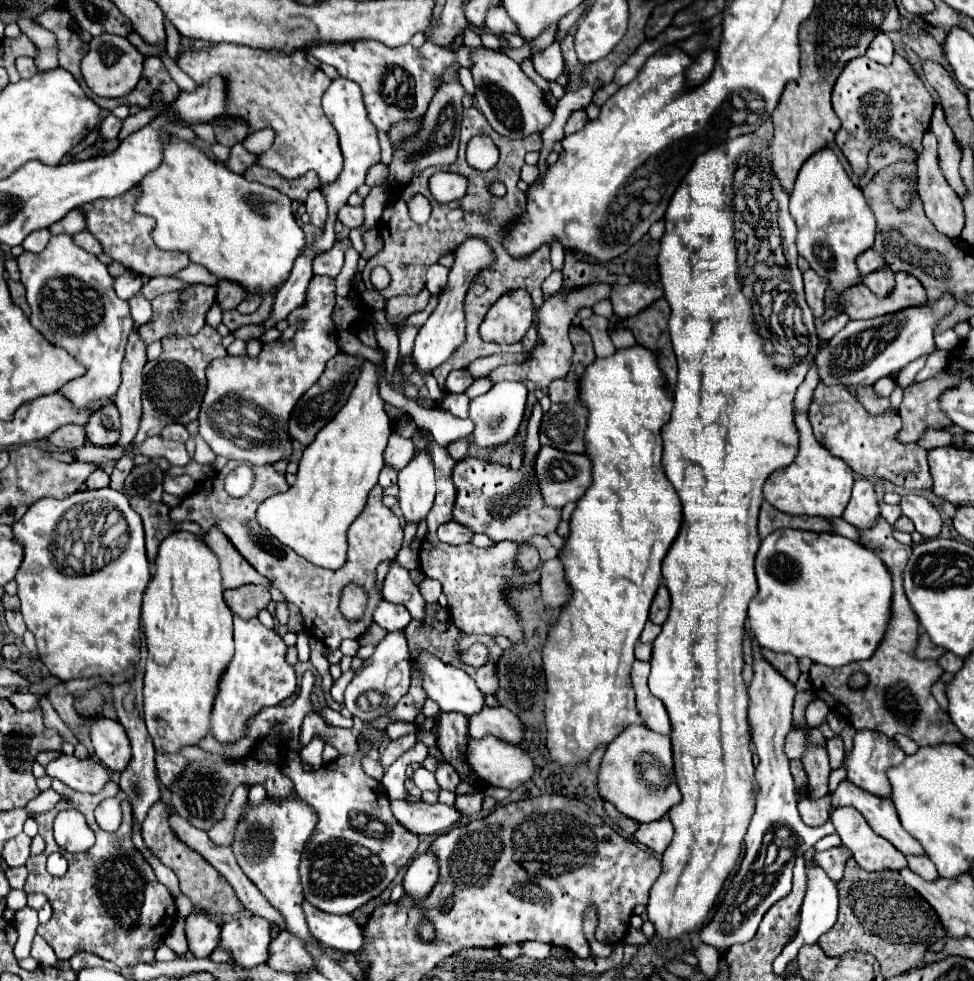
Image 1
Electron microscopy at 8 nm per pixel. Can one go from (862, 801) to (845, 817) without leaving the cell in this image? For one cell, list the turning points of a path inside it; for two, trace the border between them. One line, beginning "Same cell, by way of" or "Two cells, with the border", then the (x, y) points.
Two cells, with the border (833, 809), (844, 806), (856, 808), (878, 836), (888, 840), (892, 846), (895, 846), (907, 857)

